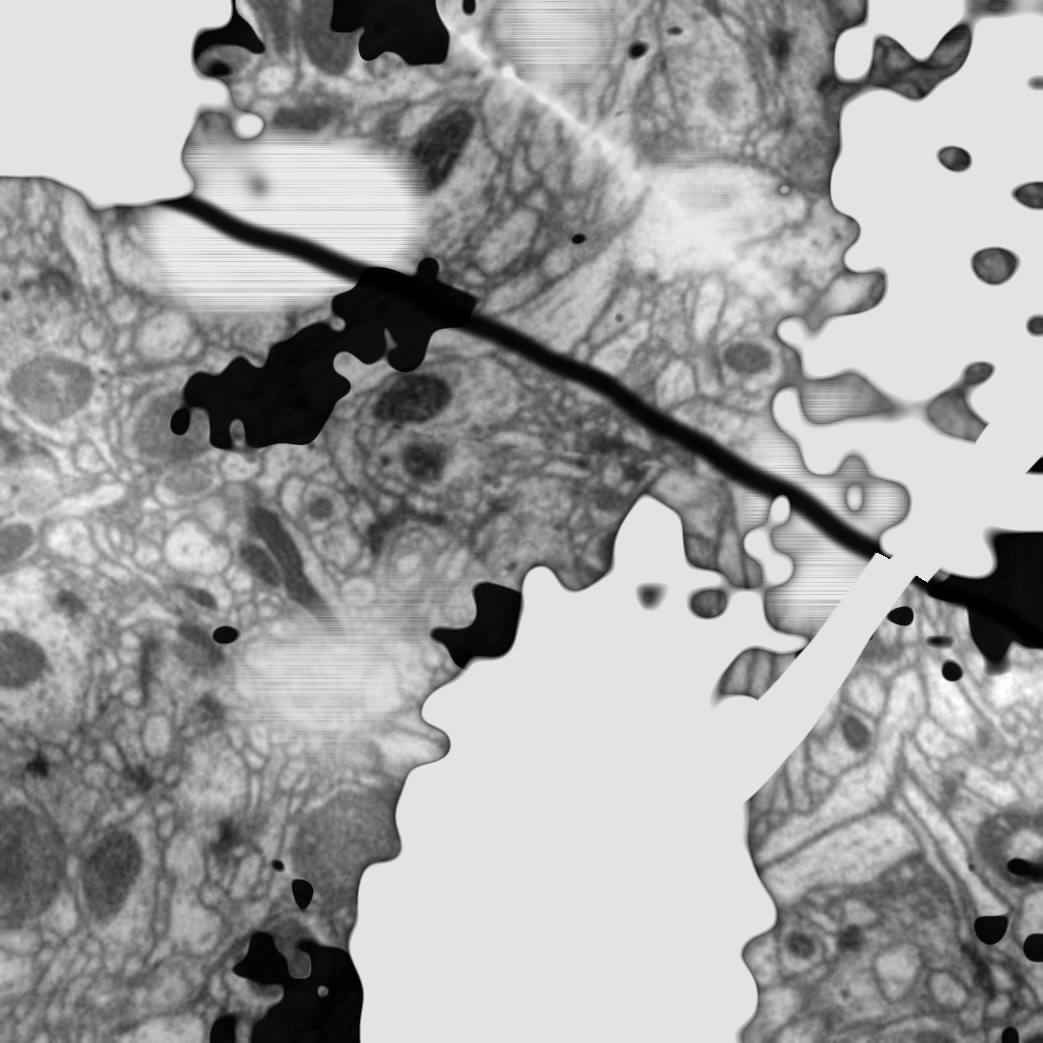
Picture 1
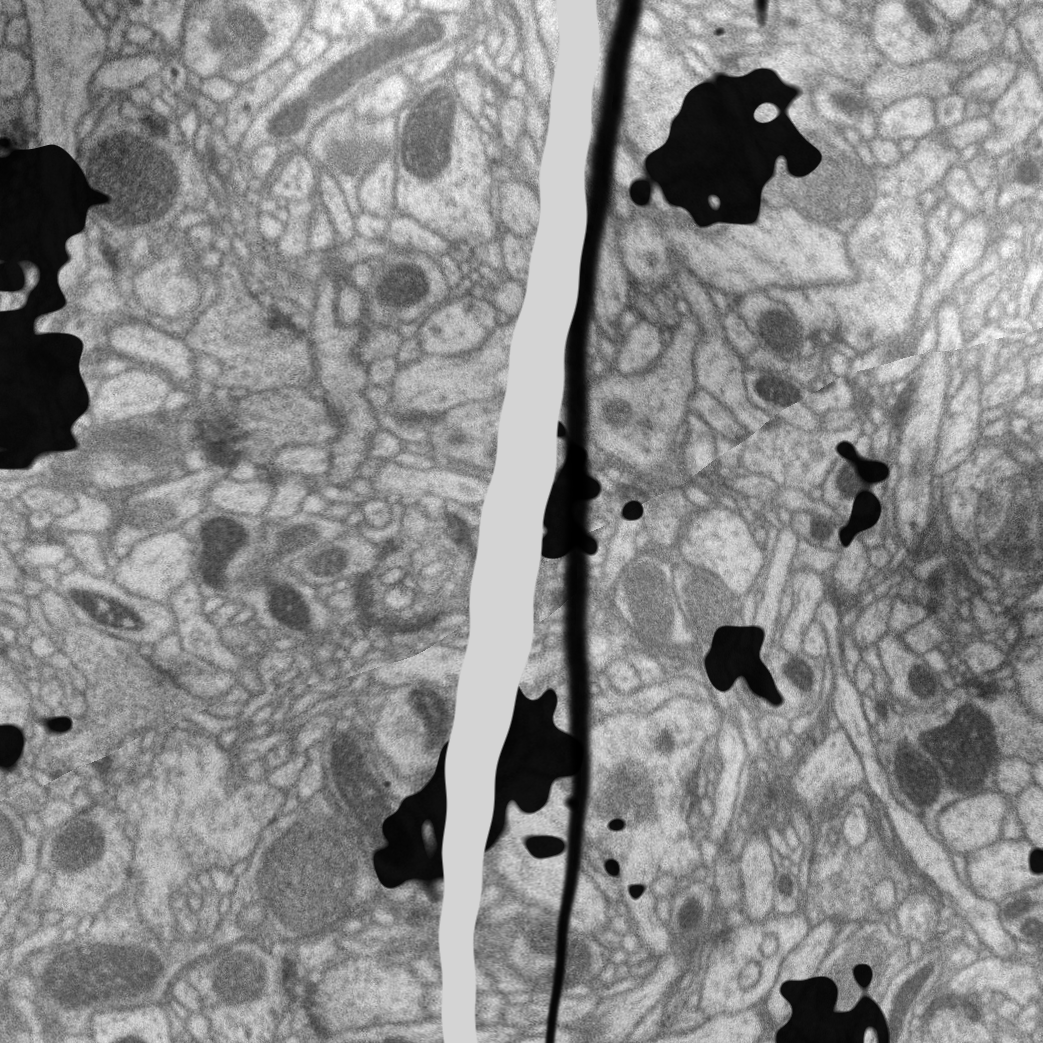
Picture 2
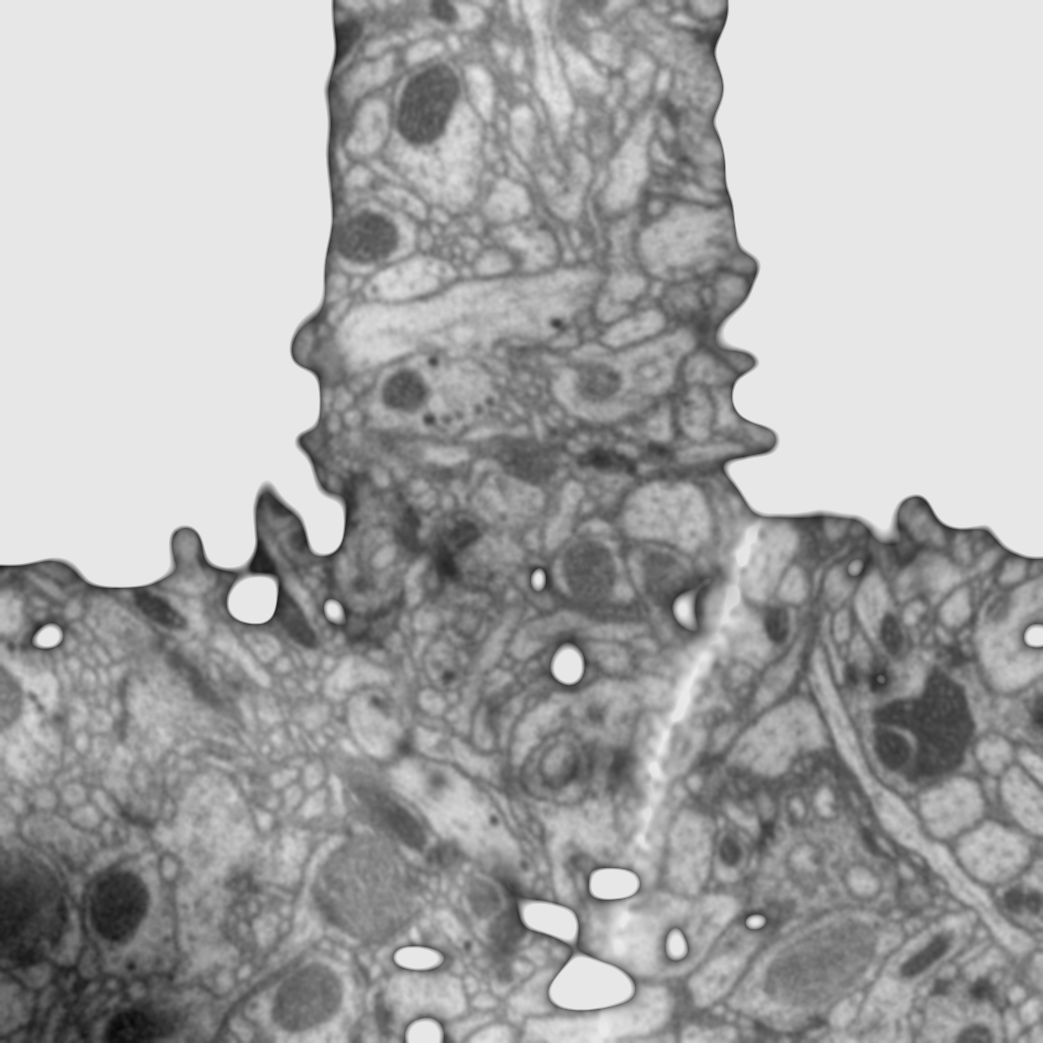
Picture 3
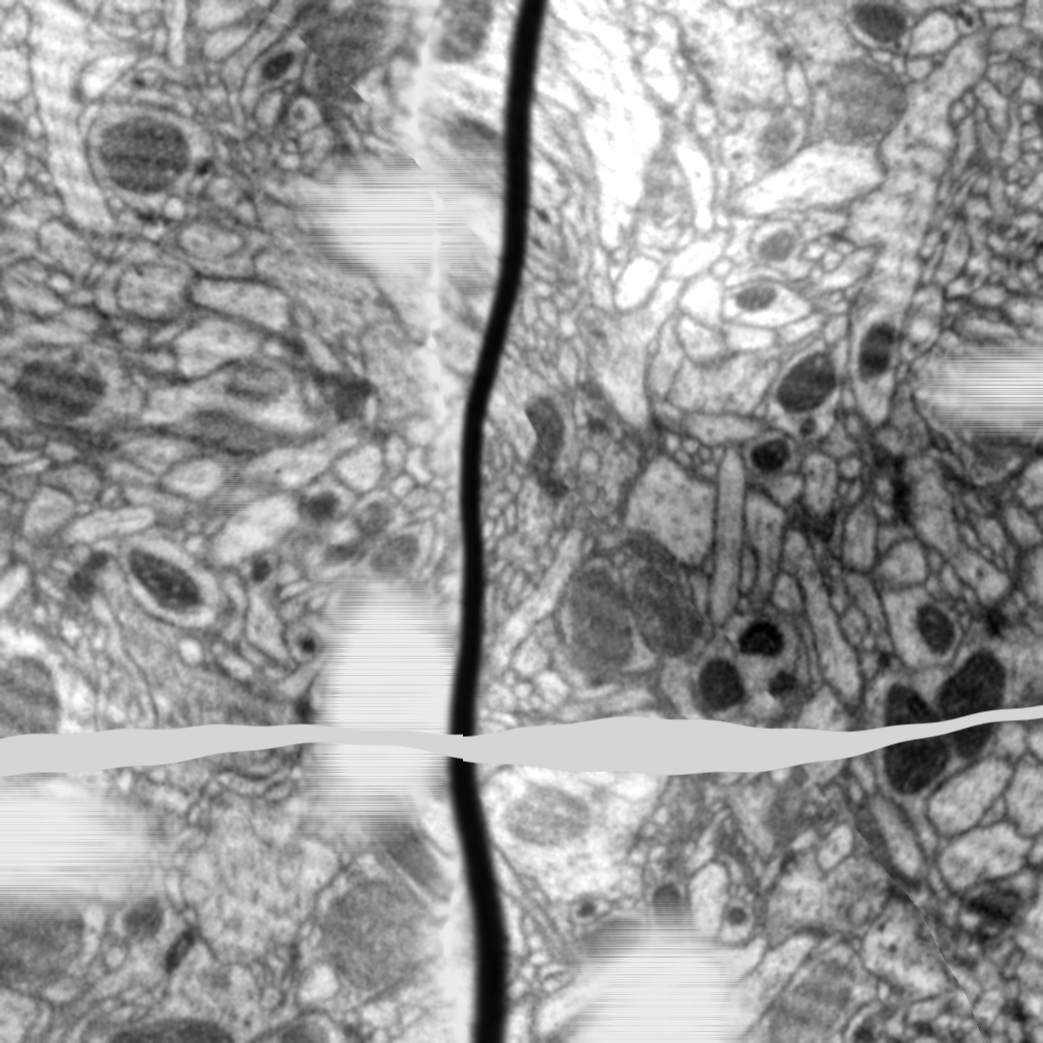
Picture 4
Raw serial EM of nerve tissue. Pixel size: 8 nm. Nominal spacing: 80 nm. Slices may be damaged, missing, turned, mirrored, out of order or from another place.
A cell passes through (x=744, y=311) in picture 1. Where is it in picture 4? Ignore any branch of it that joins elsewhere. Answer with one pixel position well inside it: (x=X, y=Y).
(x=738, y=247)

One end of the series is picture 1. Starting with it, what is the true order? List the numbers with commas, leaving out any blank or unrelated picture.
1, 3, 2, 4

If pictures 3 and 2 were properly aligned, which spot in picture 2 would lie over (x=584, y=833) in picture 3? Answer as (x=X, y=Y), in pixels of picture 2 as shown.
(x=661, y=857)

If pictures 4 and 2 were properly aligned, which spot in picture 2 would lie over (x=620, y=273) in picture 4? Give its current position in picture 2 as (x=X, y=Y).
(x=627, y=345)

